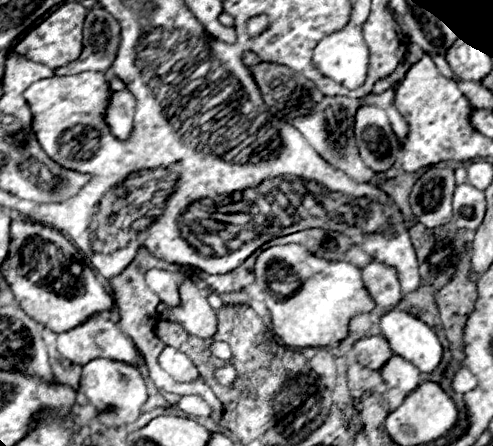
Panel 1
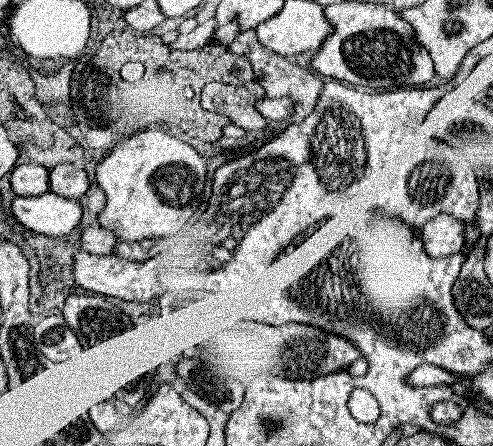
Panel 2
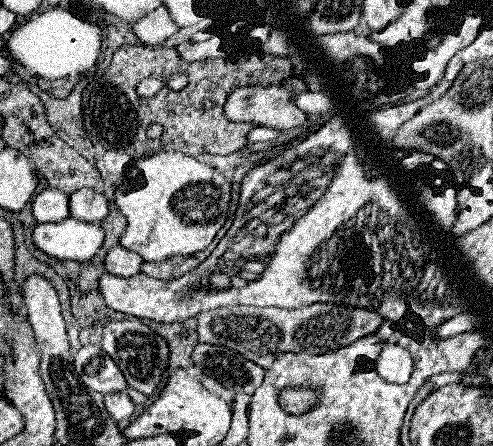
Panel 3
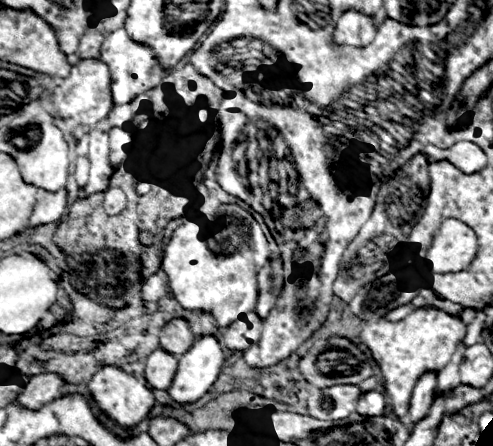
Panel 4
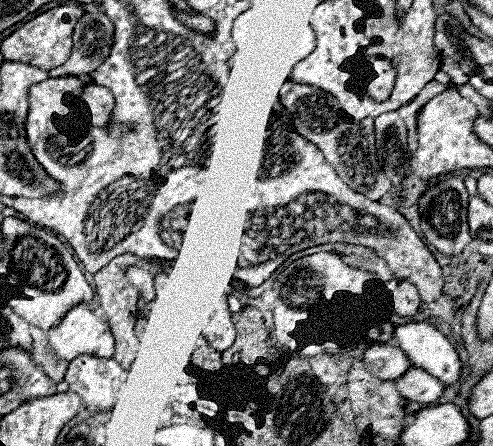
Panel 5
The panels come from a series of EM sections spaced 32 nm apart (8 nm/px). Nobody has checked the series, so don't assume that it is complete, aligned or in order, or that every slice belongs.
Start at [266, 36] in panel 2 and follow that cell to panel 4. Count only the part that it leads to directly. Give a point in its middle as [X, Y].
[133, 64]

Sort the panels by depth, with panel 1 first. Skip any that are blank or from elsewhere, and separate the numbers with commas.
1, 4, 5, 3, 2

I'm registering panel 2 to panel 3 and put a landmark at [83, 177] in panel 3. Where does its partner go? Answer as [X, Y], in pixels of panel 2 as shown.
[61, 153]

